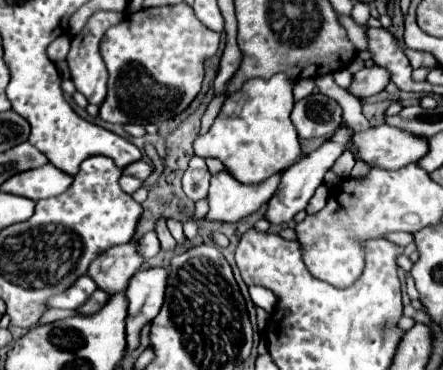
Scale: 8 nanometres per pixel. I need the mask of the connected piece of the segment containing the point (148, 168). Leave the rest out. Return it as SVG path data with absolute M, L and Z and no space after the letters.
M145 160L133 162L131 166L127 166L127 168L123 170L123 174L127 174L127 176L135 176L135 178L139 178L139 180L149 178L149 174L151 174L151 172L153 172L153 166L151 166L151 164L147 164Z

